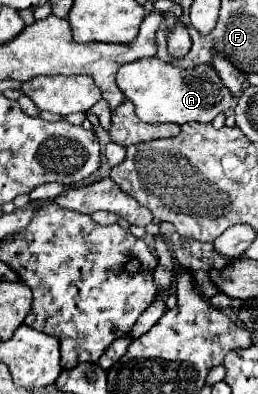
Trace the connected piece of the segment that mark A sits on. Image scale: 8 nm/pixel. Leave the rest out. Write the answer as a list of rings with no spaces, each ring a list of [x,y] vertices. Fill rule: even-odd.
[[[144,58],[118,68],[116,84],[124,96],[134,104],[136,116],[148,124],[186,124],[212,122],[216,114],[226,112],[232,102],[230,90],[222,84],[212,64],[198,64],[194,68],[178,68],[160,58]]]

